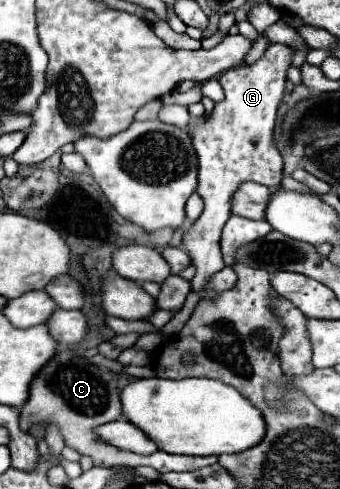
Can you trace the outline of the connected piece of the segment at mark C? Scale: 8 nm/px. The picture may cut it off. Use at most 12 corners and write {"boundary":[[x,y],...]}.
{"boundary":[[71,350],[37,374],[21,430],[57,424],[95,466],[189,472],[217,456],[141,456],[95,428],[121,416],[115,378]]}

